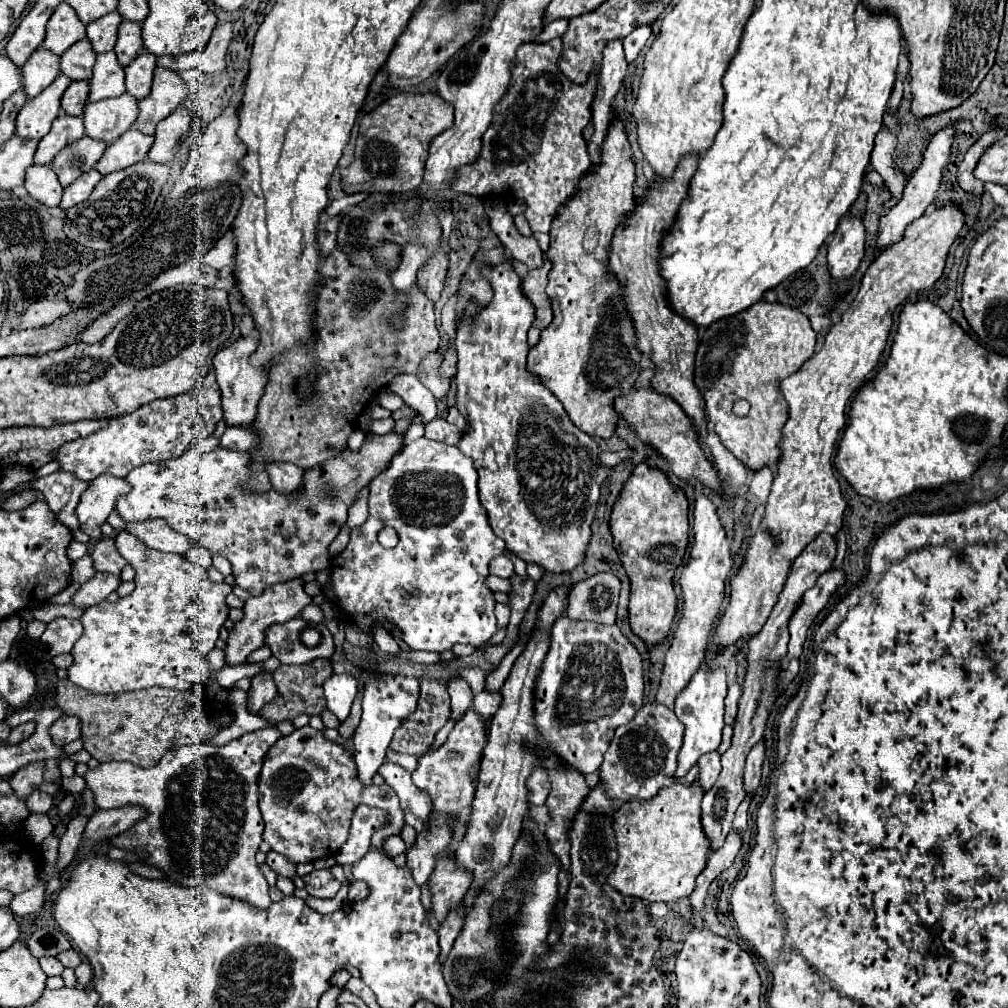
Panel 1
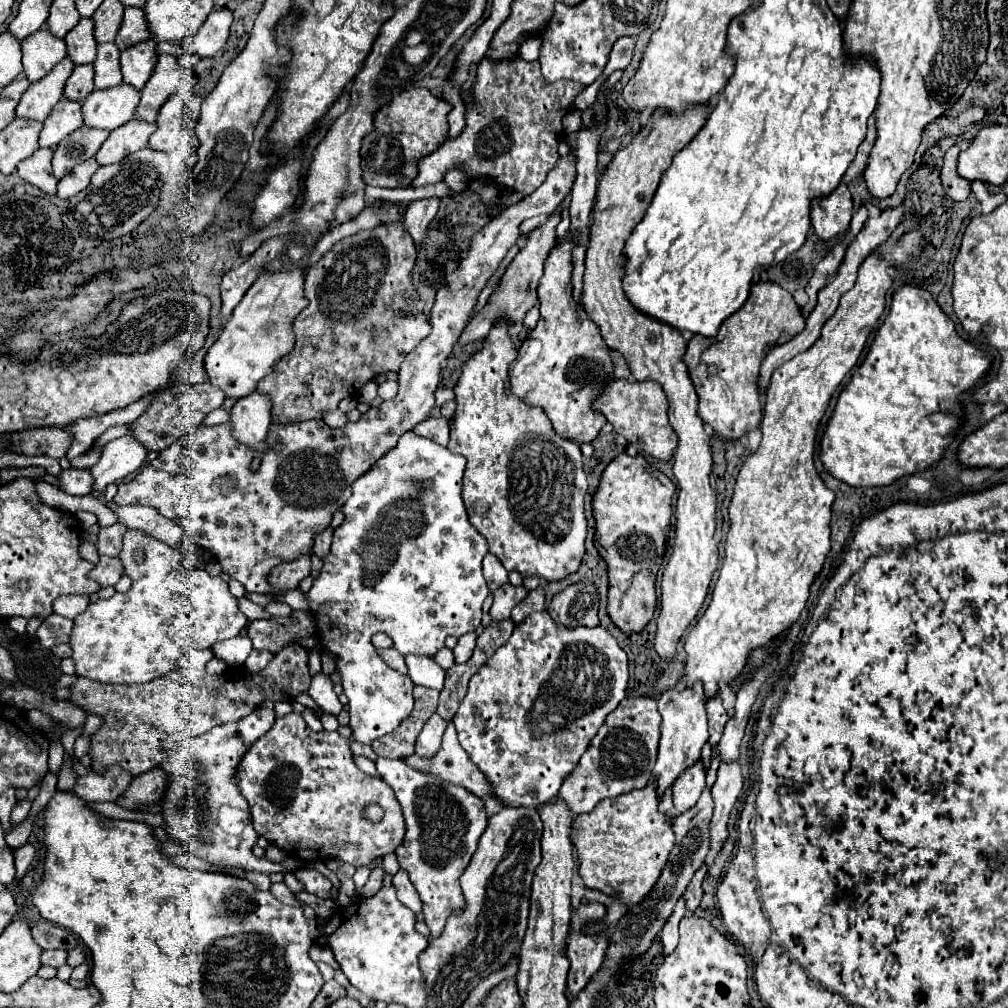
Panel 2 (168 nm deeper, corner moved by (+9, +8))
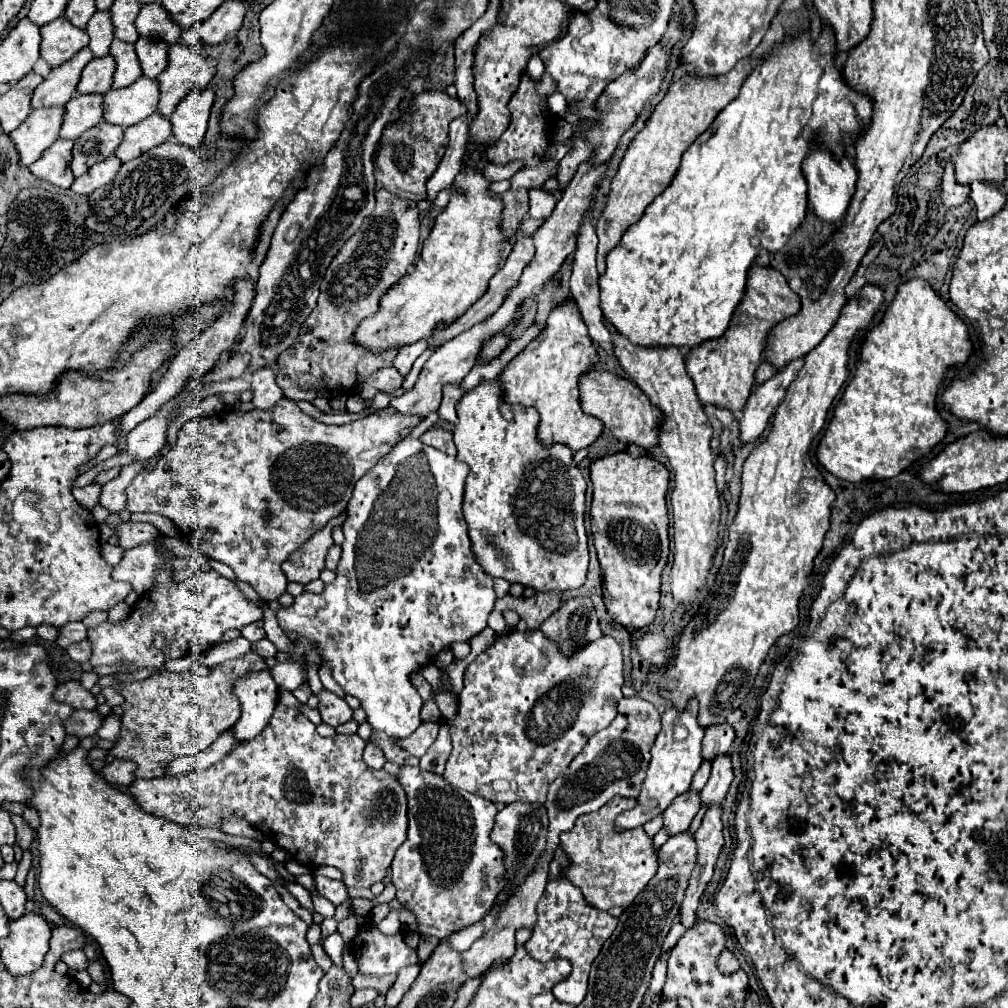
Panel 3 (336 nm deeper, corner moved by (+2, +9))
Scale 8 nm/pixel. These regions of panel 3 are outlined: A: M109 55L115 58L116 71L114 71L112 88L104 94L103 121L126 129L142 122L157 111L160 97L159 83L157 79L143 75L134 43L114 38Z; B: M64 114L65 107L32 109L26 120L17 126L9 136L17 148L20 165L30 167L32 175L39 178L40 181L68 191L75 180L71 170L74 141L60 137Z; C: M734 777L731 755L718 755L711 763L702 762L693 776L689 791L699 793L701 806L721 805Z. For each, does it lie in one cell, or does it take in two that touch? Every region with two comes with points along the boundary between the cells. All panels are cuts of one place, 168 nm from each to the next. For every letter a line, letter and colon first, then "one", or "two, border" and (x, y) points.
A: two, border (143, 75), (140, 75), (132, 83), (124, 87), (112, 88)
B: two, border (59, 137), (43, 152), (29, 166)
C: two, border (711, 763), (708, 778), (699, 792)

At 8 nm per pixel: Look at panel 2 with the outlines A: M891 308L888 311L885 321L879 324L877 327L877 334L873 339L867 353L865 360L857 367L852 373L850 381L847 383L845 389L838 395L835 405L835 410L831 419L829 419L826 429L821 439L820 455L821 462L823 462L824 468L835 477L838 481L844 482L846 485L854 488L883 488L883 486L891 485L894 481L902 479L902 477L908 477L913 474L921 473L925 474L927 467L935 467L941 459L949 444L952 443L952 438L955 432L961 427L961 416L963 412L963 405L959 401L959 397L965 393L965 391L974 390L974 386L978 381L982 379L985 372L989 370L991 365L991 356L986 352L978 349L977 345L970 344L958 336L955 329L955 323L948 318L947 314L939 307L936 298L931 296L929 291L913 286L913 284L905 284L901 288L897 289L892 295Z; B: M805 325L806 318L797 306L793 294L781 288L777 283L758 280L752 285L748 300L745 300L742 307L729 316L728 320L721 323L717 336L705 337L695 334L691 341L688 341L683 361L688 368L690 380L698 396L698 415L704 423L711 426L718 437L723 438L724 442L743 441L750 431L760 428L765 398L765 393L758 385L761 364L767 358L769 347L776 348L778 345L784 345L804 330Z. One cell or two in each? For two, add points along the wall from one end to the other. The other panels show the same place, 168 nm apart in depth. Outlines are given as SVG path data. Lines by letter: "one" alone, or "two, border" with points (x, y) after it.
A: one
B: one

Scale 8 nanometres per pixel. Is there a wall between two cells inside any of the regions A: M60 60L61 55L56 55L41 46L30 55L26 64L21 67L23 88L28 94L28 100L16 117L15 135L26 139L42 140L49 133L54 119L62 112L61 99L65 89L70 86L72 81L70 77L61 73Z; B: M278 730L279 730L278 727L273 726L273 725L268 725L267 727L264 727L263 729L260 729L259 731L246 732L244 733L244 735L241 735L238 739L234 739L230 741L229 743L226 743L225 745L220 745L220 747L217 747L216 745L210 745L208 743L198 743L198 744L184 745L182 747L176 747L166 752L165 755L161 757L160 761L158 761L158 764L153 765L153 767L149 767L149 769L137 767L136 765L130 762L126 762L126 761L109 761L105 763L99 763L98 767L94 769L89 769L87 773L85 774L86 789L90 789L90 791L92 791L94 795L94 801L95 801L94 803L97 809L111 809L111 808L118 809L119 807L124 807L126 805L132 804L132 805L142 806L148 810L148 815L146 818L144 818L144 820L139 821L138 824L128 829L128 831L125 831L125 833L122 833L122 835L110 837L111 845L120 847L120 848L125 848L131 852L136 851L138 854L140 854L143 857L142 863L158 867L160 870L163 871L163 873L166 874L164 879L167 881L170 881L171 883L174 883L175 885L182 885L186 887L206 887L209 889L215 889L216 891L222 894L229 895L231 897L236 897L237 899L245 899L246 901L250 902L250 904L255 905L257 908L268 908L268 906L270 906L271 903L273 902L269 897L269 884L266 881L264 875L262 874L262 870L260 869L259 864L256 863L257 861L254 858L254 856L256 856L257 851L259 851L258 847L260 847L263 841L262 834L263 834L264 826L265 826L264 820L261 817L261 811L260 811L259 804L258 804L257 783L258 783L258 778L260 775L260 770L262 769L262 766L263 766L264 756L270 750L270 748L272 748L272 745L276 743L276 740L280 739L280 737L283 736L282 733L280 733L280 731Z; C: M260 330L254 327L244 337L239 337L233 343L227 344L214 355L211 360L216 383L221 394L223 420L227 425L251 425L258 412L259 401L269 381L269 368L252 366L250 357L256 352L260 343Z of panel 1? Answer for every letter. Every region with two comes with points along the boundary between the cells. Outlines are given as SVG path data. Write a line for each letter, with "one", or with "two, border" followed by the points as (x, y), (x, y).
A: two, border (60, 72), (45, 89), (28, 99)
B: one
C: one

